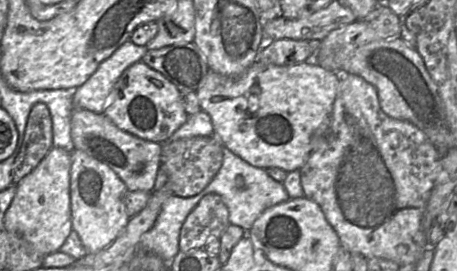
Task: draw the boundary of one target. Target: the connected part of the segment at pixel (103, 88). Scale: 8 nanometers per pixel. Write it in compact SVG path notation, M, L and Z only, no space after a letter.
M131 40L123 43L111 56L99 64L86 82L75 88L73 109L81 108L103 113L116 81L128 67L141 61L147 51L146 45L138 46Z

